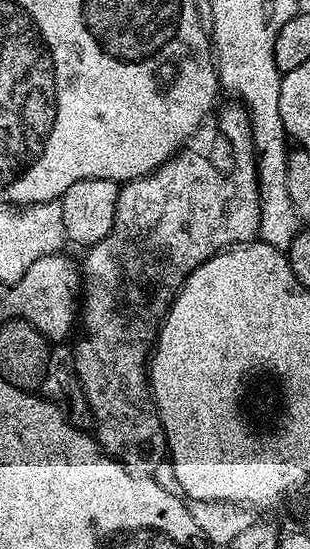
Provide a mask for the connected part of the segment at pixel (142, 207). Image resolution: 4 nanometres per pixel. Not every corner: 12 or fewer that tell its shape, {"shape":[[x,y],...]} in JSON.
{"shape":[[243,104],[120,185],[74,360],[103,452],[168,440],[150,346],[188,276],[257,240]]}

